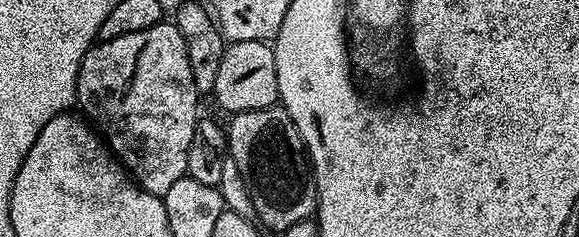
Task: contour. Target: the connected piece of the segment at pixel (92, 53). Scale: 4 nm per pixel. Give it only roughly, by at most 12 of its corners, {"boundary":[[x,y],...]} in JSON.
{"boundary":[[175,23],[93,44],[76,100],[140,188],[186,176],[198,120]]}

